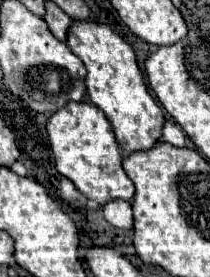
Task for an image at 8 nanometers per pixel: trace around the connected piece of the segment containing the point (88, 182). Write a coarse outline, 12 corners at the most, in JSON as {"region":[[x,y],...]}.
{"region":[[66,103],[46,129],[56,171],[98,205],[130,201],[108,119]]}

